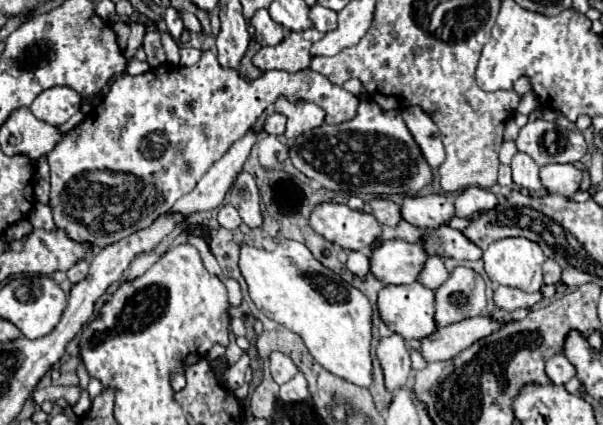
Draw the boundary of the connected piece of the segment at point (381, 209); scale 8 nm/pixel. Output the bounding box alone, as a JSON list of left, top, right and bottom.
[370,199,402,227]

